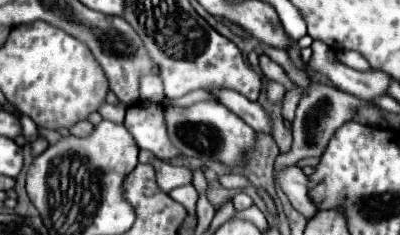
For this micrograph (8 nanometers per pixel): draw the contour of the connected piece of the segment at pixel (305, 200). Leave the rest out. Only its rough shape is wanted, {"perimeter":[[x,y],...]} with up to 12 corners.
{"perimeter":[[297,166],[275,172],[293,208],[313,218],[317,208],[307,194],[307,176]]}

